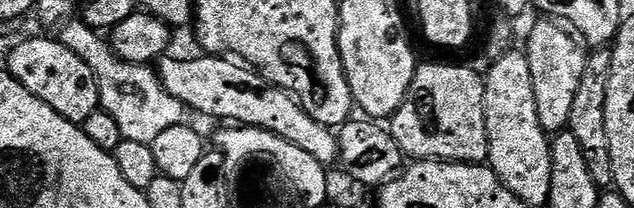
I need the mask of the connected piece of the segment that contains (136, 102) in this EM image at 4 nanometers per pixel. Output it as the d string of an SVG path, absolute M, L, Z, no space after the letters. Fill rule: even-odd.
M76 18L70 21L58 33L58 39L67 48L74 50L78 58L86 62L86 66L90 66L97 82L100 83L100 108L118 122L126 140L152 145L155 139L170 127L185 123L186 106L166 90L159 75L151 67L131 64L118 58L111 43L96 29L84 23L83 19Z

